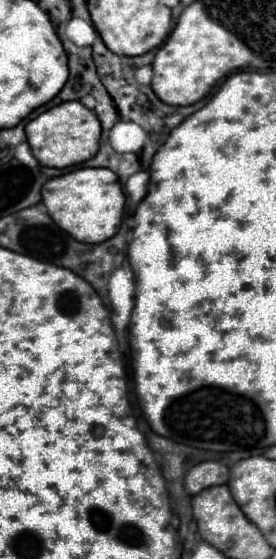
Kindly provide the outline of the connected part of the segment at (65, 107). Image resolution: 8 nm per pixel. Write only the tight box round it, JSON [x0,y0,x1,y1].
[25,101,101,169]

